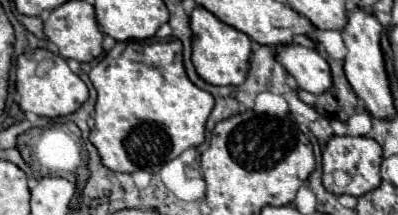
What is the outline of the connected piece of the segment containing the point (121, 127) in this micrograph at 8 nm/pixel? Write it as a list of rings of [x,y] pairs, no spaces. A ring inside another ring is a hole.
[[[131,40],[125,44],[123,52],[113,56],[111,50],[105,58],[91,68],[89,80],[97,90],[95,104],[95,126],[91,128],[89,140],[97,146],[101,162],[113,172],[135,172],[147,170],[157,174],[163,164],[177,158],[183,150],[199,146],[205,140],[205,122],[213,110],[213,96],[197,88],[185,72],[183,66],[183,46],[179,40],[155,42],[155,40]]]

